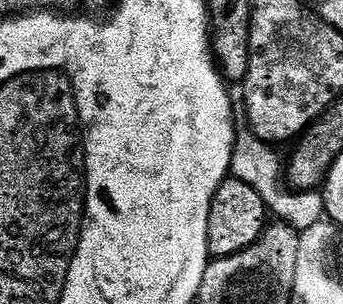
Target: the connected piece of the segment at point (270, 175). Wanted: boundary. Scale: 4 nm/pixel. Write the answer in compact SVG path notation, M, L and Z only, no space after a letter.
M242 129L237 132L234 153L231 155L231 165L229 167L229 174L244 183L246 185L250 185L251 188L254 189L256 193L260 197L262 197L262 201L265 206L265 210L272 215L273 218L280 220L281 222L286 222L296 231L301 232L310 228L313 225L320 223L326 215L325 209L325 199L324 194L321 190L312 190L312 191L304 191L304 192L295 192L290 189L285 189L286 191L282 191L283 187L283 166L282 161L280 165L280 161L277 155L274 153L275 148L270 146L263 139L258 138L257 135L253 134L250 129Z

